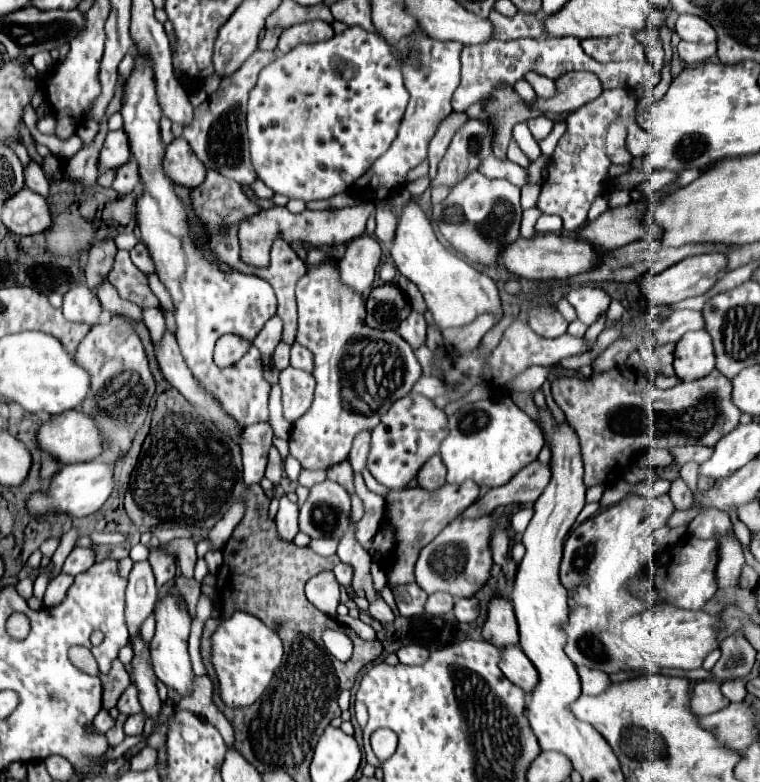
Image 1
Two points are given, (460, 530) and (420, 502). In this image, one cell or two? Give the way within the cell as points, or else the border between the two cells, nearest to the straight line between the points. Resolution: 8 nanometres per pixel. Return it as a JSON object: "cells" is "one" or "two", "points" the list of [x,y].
{"cells":"two","points":[[414,582],[414,568],[420,548],[428,545],[452,520],[457,518]]}

